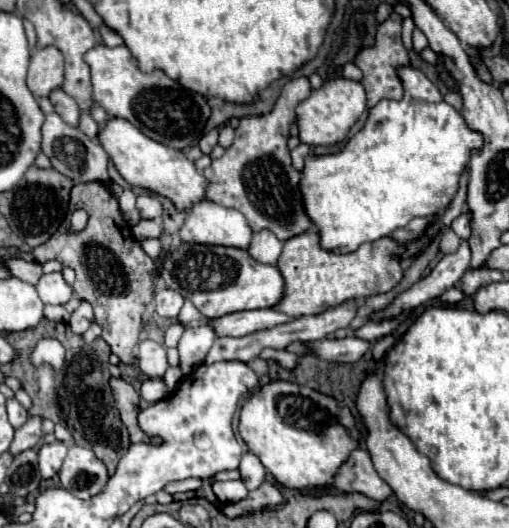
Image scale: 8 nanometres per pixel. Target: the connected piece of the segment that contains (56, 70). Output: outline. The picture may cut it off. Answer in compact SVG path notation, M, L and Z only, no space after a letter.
M45 47L31 53L27 87L37 97L47 97L51 89L59 89L63 83L63 55L57 47Z

